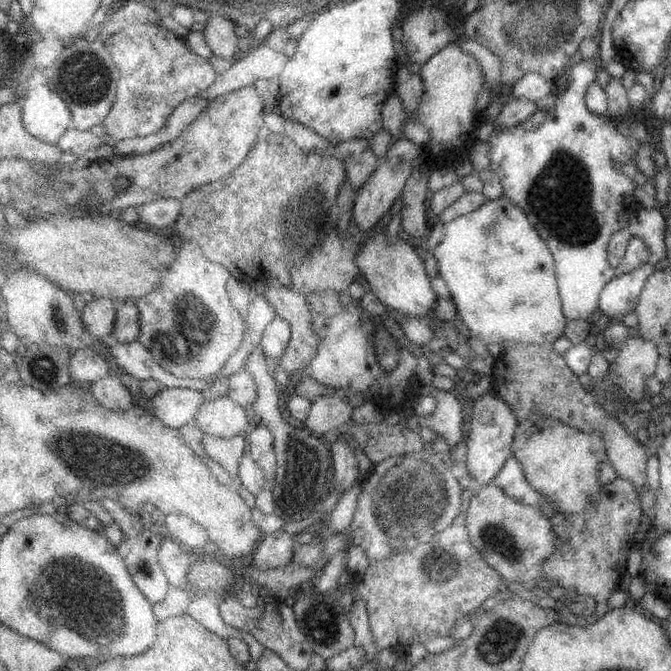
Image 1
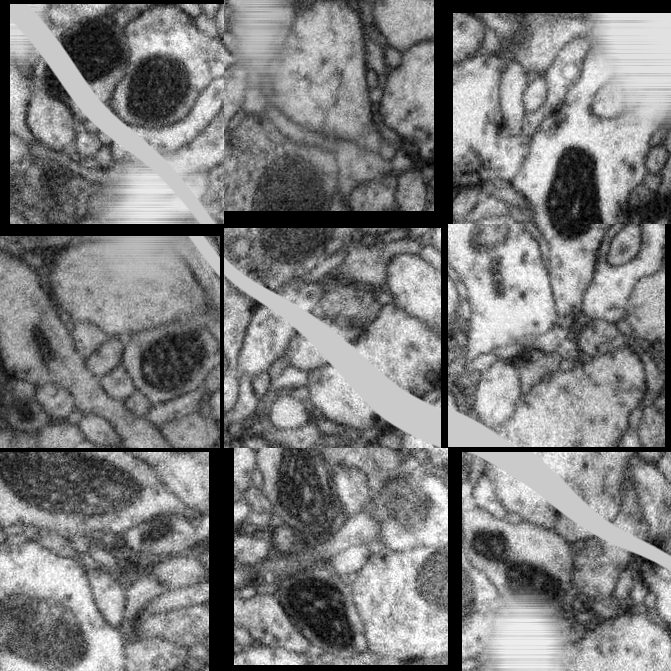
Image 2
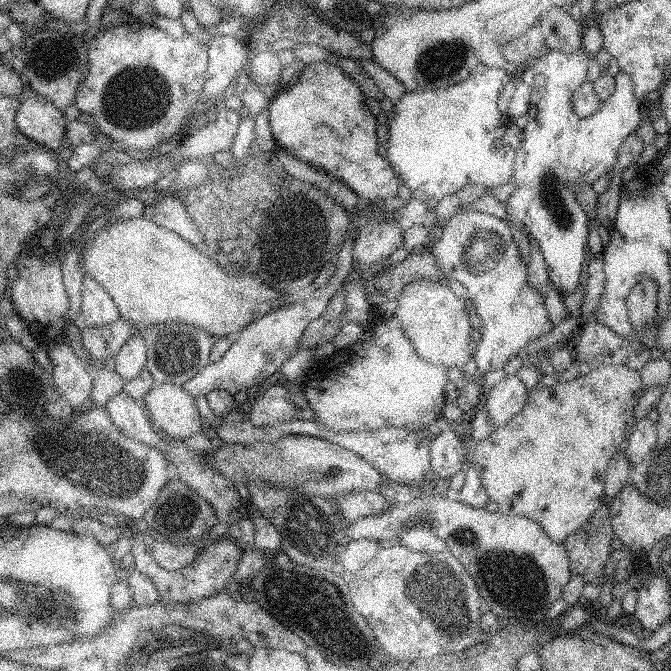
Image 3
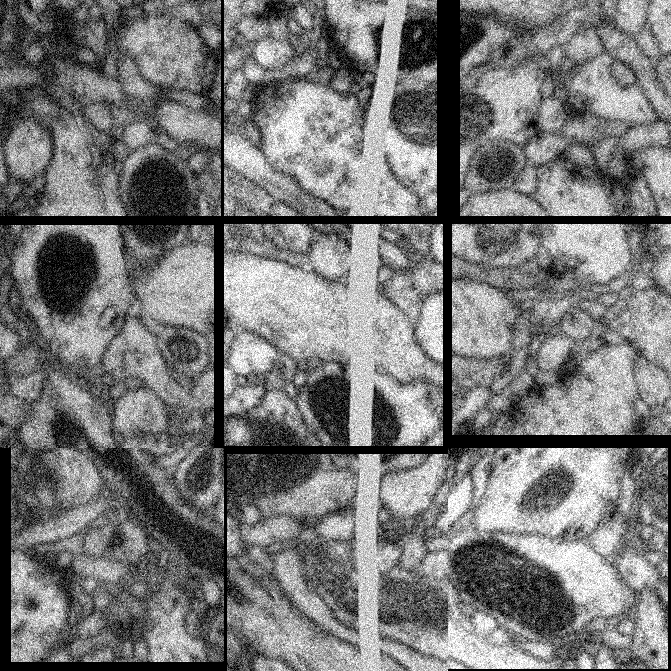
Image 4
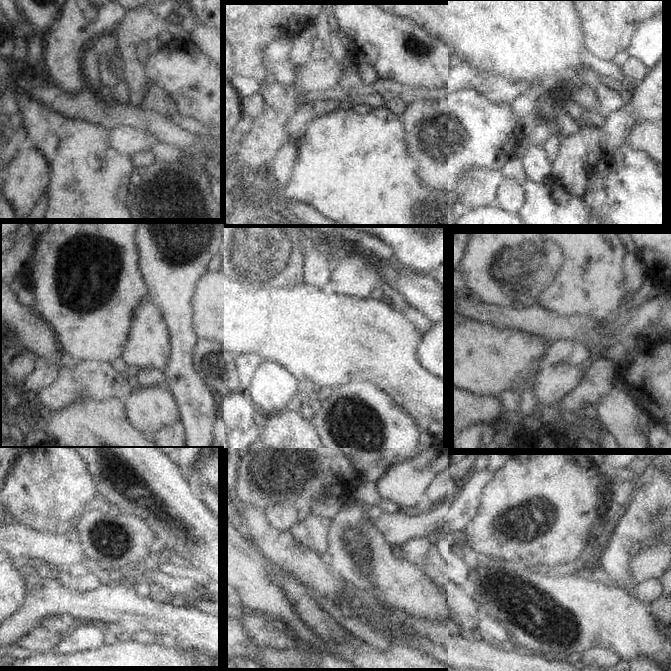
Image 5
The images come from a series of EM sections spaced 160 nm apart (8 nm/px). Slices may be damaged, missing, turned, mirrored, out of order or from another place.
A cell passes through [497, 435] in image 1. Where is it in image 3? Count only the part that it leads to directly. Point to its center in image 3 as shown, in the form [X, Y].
[509, 397]

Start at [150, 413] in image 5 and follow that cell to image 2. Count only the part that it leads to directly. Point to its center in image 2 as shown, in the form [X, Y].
[195, 435]

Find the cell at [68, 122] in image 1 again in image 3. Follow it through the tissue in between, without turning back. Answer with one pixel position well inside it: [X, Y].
[43, 121]

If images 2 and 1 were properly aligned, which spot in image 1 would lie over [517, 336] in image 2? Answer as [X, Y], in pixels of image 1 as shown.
[517, 345]

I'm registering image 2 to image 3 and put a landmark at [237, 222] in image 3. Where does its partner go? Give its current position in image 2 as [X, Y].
[225, 194]

